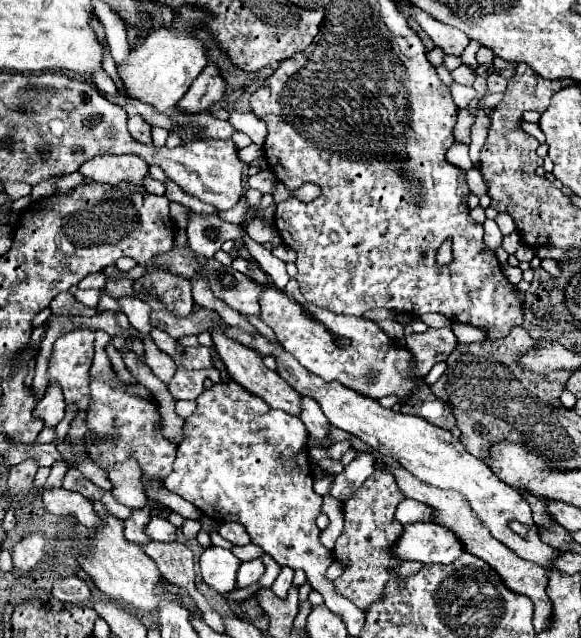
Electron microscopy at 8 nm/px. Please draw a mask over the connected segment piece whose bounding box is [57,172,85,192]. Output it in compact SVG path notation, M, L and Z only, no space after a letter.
M79 172L67 174L67 176L63 176L63 178L57 182L57 188L59 188L59 192L69 192L69 188L75 188L79 180L85 180Z

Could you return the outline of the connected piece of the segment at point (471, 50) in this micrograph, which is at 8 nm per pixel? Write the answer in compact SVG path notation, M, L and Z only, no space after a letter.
M471 42L471 44L465 48L465 52L461 54L461 60L463 60L463 64L467 64L467 66L471 66L471 68L477 68L475 52L477 52L479 48L481 48L481 46L477 46L477 42Z

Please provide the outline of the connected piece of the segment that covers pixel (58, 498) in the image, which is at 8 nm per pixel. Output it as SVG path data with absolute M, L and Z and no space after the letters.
M45 488L41 492L41 500L43 500L43 508L49 514L65 514L71 512L75 516L79 516L77 520L83 524L83 528L87 530L95 530L103 524L101 518L94 511L93 502L81 494L75 494L71 490L61 488Z

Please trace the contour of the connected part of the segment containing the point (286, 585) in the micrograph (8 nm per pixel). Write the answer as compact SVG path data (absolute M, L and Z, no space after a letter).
M285 566L285 568L281 568L281 572L279 572L279 576L277 576L277 580L273 582L273 586L271 586L271 590L279 596L279 598L285 598L287 596L287 590L291 588L291 584L293 584L293 570L289 570L289 566Z

